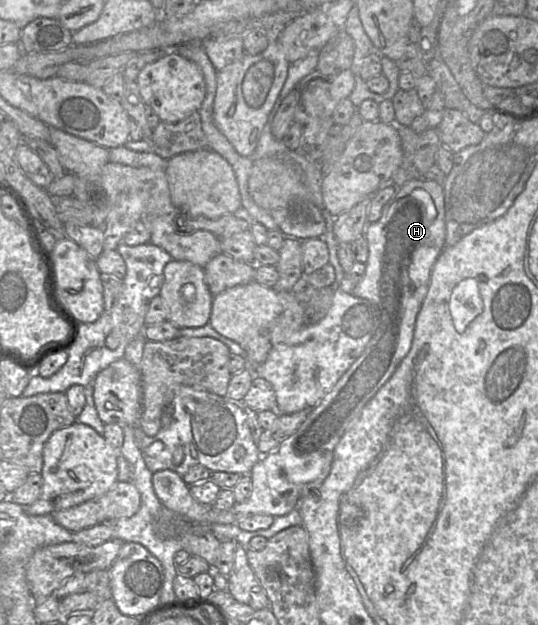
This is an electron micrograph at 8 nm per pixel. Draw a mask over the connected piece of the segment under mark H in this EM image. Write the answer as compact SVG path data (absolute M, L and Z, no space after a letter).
M413 179L406 182L397 189L395 196L384 208L381 217L368 224L364 235L369 247L369 257L365 262L365 275L348 293L365 298L378 306L380 310L378 328L361 355L341 376L331 391L311 407L297 431L284 440L275 451L262 454L261 459L253 466L249 474L253 485L249 499L244 503L236 502L228 510L218 510L212 505L198 502L190 493L190 486L177 473L171 470L161 470L153 473L152 485L156 496L166 509L192 523L208 526L234 524L255 514L267 514L273 517L284 516L297 509L300 499L325 480L329 475L334 449L339 440L354 423L369 400L394 375L410 350L416 318L428 291L432 268L445 247L446 221L442 184L425 179Z

